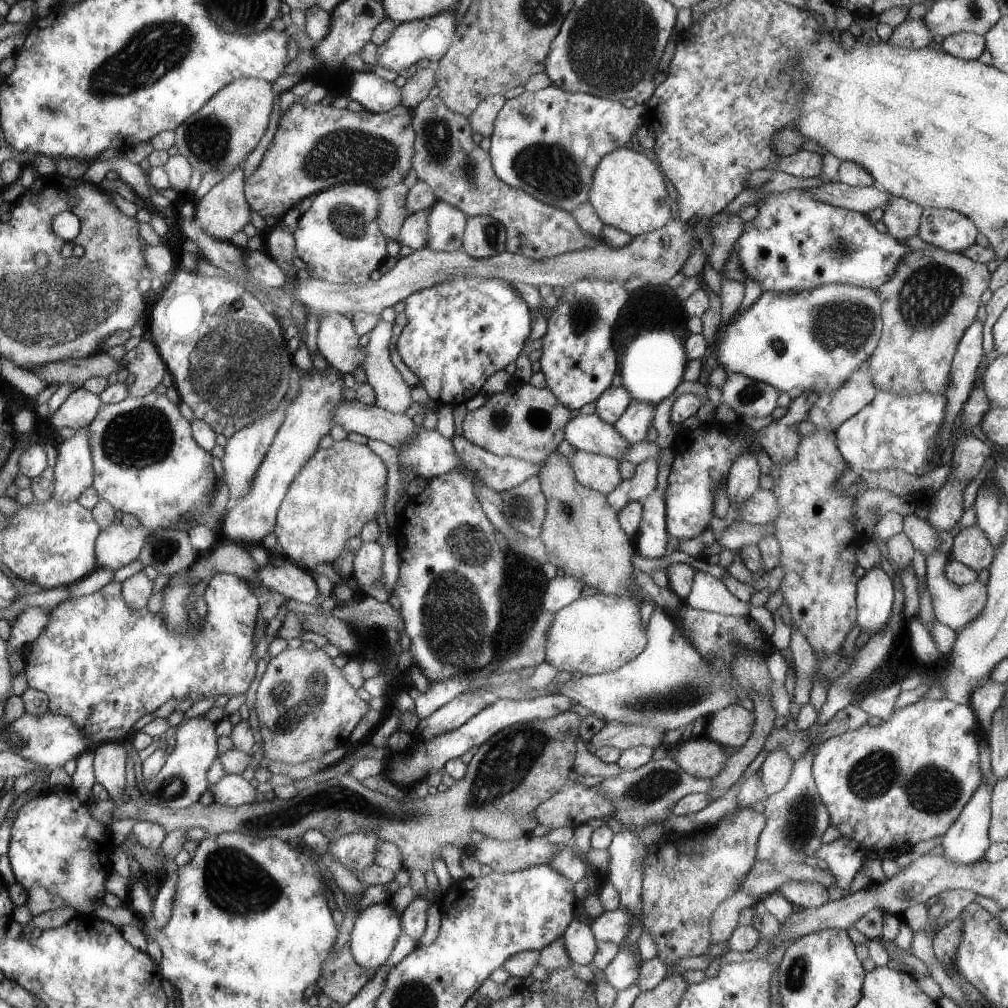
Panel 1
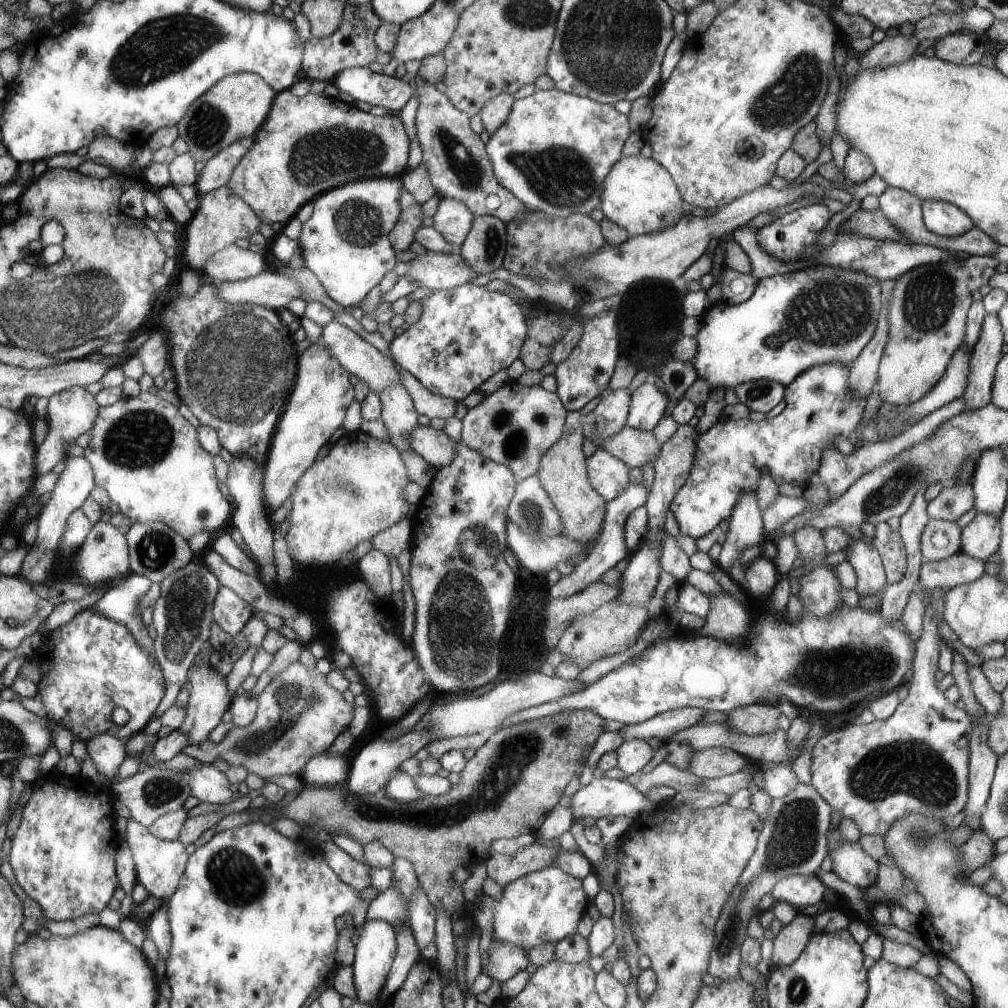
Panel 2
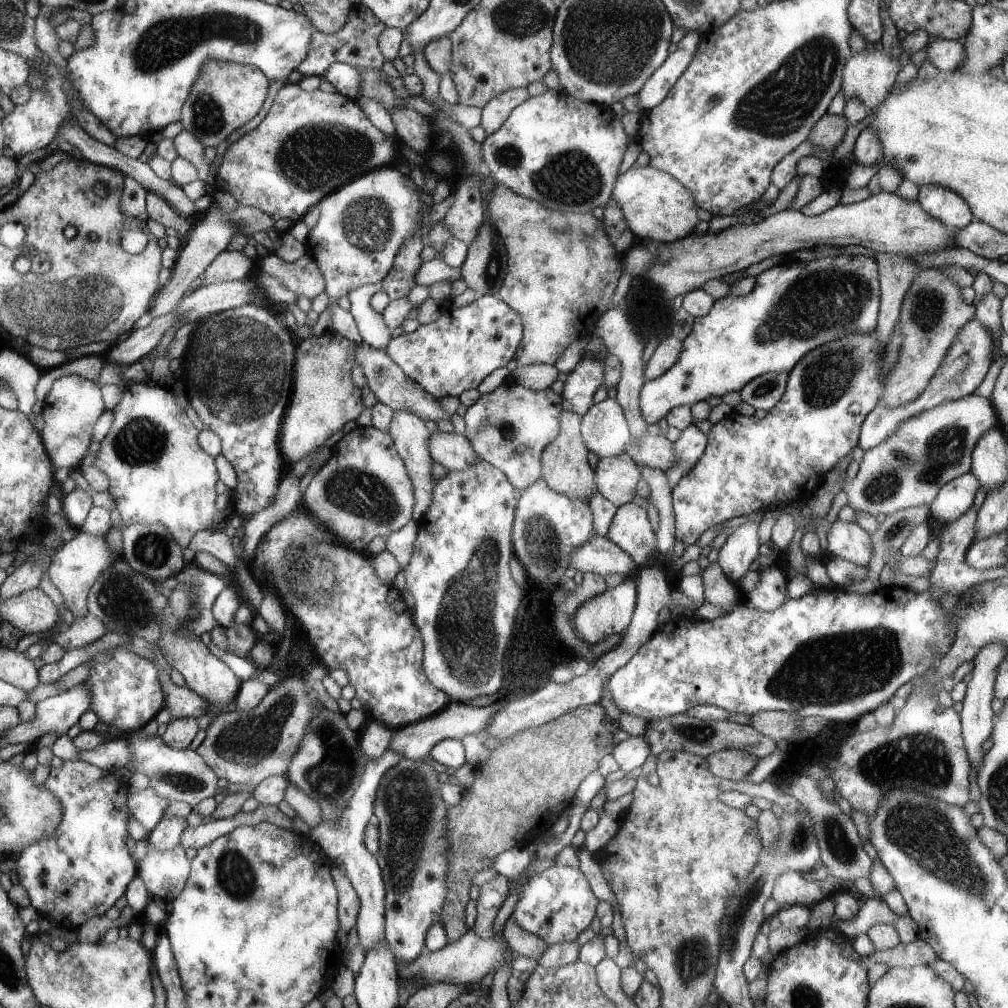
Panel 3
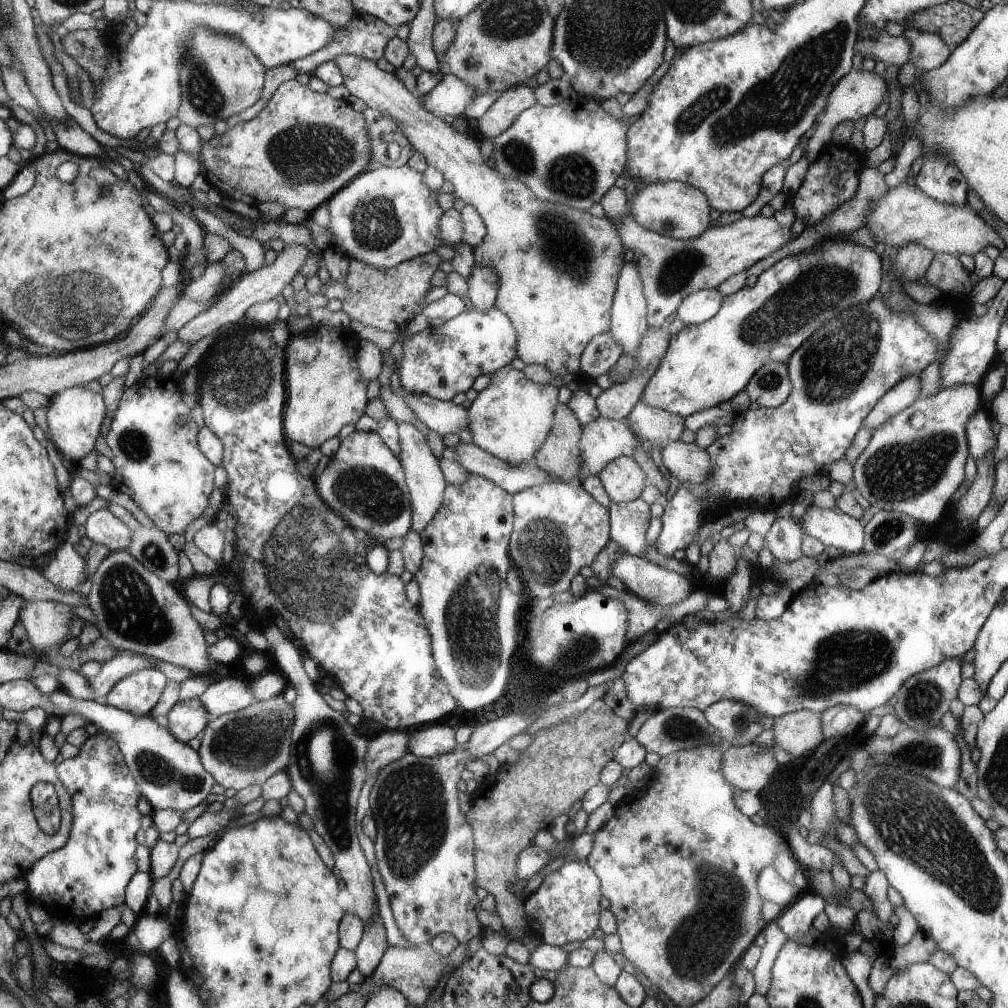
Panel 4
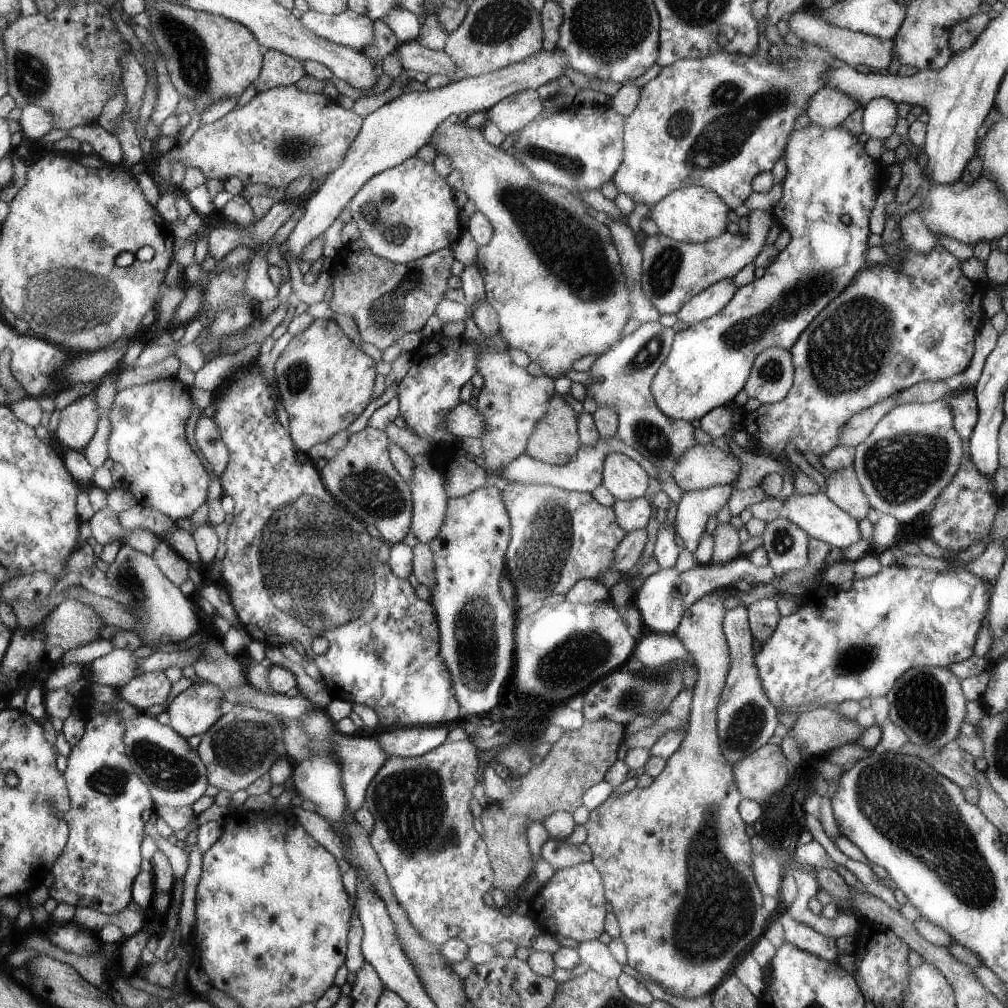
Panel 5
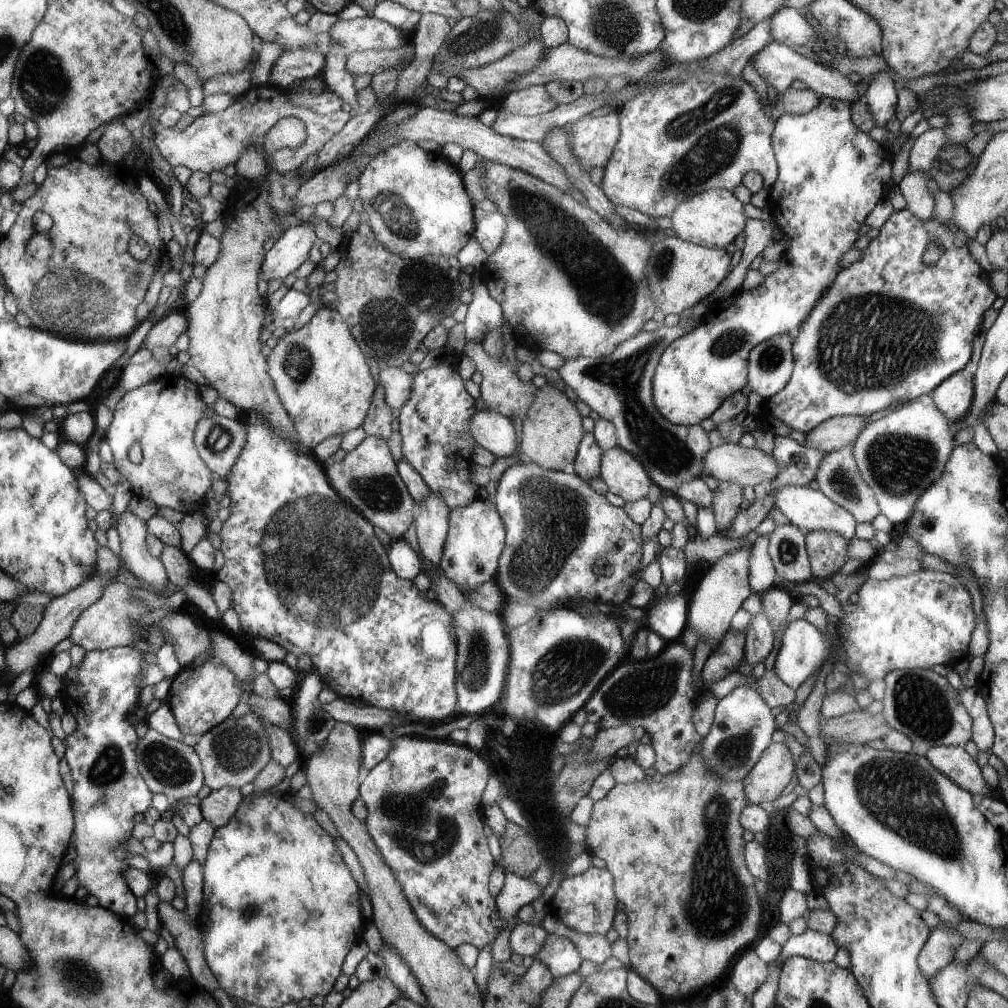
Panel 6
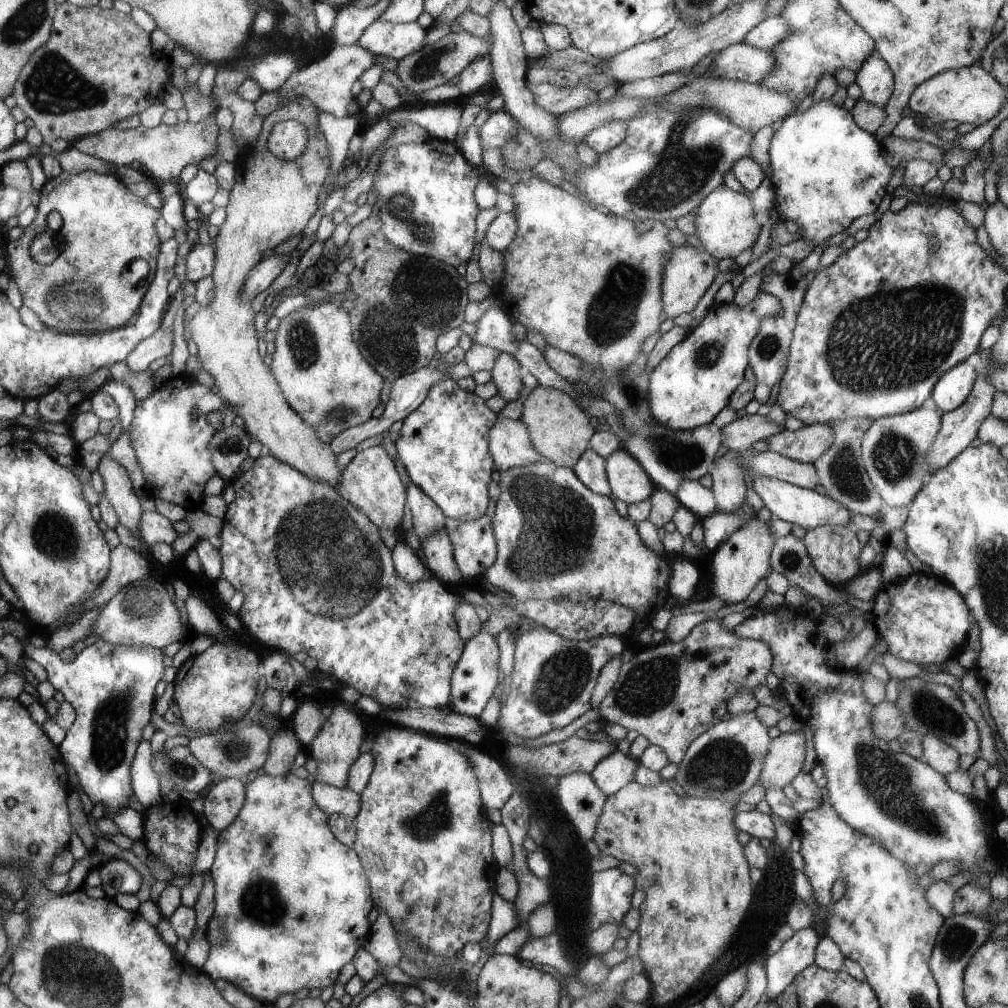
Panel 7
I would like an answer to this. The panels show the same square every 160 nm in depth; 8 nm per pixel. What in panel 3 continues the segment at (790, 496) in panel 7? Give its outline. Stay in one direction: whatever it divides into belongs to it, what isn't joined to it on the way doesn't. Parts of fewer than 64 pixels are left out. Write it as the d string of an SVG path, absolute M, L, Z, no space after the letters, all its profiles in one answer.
M838 519L827 534L828 551L841 559L867 566L872 558L870 535L857 523Z

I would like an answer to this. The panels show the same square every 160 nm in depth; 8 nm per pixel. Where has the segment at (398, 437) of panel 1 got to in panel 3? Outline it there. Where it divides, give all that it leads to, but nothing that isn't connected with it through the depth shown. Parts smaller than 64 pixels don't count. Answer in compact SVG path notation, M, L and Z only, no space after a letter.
M434 432L429 445L434 463L441 464L449 471L465 471L481 460L470 441L456 432Z

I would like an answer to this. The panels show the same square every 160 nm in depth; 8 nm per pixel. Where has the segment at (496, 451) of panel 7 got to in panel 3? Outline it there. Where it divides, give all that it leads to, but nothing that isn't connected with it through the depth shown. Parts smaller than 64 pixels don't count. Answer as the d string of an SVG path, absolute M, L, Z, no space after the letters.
M364 342L357 344L357 353L355 361L362 366L367 378L367 387L376 395L381 403L392 408L393 411L406 411L419 415L424 421L432 420L438 422L442 418L450 418L450 415L440 406L440 403L428 391L424 390L420 383L414 382L408 378L395 359L388 353L372 348Z

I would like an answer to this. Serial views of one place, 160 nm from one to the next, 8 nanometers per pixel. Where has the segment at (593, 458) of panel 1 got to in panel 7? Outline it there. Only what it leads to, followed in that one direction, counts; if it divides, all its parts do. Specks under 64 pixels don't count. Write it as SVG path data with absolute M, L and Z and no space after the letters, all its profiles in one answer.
M620 448L605 458L605 471L614 498L627 505L649 499L652 482L643 466L630 453Z

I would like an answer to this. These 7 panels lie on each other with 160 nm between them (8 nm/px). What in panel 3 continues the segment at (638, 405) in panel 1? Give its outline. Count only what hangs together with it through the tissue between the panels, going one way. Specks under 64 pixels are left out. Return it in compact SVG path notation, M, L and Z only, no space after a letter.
M838 255L802 262L791 259L758 273L752 292L744 296L730 293L715 301L705 317L696 317L693 329L683 340L678 360L658 378L646 381L639 392L639 407L648 424L658 423L667 412L680 405L691 407L710 396L738 392L752 379L777 372L788 374L808 351L848 333L871 333L877 325L881 290L875 258L865 255Z

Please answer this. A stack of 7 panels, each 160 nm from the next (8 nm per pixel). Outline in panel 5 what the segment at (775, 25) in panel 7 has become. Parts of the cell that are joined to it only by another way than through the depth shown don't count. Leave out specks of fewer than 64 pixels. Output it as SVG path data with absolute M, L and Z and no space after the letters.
M798 10L788 17L789 27L792 32L804 42L810 42L814 46L822 46L830 52L830 56L838 58L845 62L847 66L856 67L858 65L869 66L870 68L878 68L878 70L888 69L894 56L890 43L862 32L850 31L839 28L835 25L826 23L821 16L814 16L812 12L804 12Z

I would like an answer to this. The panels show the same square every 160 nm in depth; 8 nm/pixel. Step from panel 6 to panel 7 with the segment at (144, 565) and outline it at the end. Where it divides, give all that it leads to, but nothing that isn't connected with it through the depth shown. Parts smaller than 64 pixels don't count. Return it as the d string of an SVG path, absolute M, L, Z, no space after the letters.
M107 452L102 455L97 472L104 483L102 496L110 501L120 524L125 526L148 550L148 546L141 540L141 537L137 536L143 511L127 468Z

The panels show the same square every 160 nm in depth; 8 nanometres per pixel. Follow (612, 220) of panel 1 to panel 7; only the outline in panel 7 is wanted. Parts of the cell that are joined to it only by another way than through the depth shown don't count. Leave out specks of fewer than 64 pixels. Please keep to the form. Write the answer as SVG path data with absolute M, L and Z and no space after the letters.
M714 189L694 211L697 212L697 234L692 240L715 259L735 259L741 252L754 246L762 230L754 215L750 196L732 189Z

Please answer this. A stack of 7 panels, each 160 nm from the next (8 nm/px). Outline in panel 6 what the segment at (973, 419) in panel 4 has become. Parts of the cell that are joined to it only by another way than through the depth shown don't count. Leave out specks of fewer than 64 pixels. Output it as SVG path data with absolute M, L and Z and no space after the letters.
M966 368L941 382L930 394L934 404L949 418L952 430L965 417L974 394L973 374Z

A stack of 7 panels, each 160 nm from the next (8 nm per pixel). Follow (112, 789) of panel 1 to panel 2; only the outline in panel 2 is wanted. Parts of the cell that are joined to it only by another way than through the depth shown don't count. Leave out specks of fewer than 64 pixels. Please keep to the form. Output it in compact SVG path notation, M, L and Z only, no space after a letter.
M104 733L89 738L86 741L86 748L96 768L111 782L111 778L114 778L118 772L118 767L127 758L125 742Z

